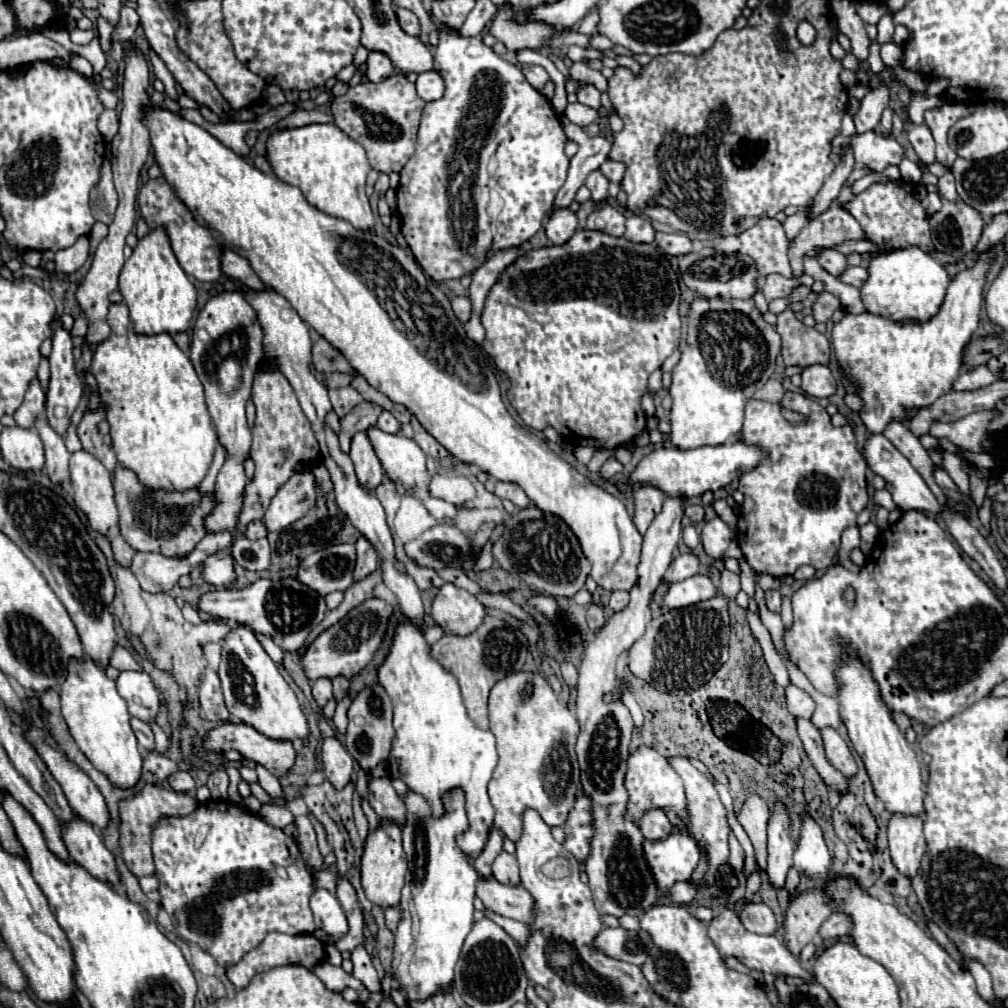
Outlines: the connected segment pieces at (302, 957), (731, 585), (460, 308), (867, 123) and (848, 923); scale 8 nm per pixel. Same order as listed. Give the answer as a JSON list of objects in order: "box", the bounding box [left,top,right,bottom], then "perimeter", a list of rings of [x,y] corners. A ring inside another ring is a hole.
[{"box":[226,933,326,989],"perimeter":[[[272,933],[272,935],[266,935],[264,943],[260,943],[260,947],[256,947],[256,951],[250,951],[236,967],[228,967],[226,975],[234,983],[236,989],[244,989],[244,987],[248,987],[250,979],[256,973],[266,973],[274,967],[284,967],[284,965],[300,965],[308,971],[314,971],[320,963],[324,963],[324,959],[326,959],[324,943],[320,939],[316,939],[314,935],[292,937],[292,935],[284,935],[284,933]]]},{"box":[722,569,740,599],"perimeter":[[[724,569],[724,571],[722,571],[722,583],[724,583],[724,595],[726,595],[728,599],[734,599],[736,593],[740,591],[740,577],[738,577],[736,573]]]},{"box":[452,297,470,323],"perimeter":[[[454,297],[452,299],[452,309],[454,309],[454,315],[458,317],[460,323],[466,323],[470,319],[470,299],[468,297]]]},{"box":[854,81,890,135],"perimeter":[[[880,81],[878,87],[874,87],[872,93],[860,101],[860,111],[856,113],[856,119],[854,119],[854,125],[856,125],[854,135],[862,135],[876,129],[876,125],[880,123],[882,109],[888,105],[888,97],[890,97],[890,85]]]},{"box":[820,911,852,937],"perimeter":[[[834,911],[820,927],[820,935],[826,937],[842,937],[852,931],[852,917],[844,911]]]}]

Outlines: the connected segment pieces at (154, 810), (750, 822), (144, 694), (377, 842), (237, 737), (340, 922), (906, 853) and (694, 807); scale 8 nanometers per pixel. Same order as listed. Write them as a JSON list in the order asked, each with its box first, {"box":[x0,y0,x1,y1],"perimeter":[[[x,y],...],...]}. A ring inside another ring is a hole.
[{"box":[120,783,198,875],"perimeter":[[[144,783],[142,791],[120,801],[120,853],[126,867],[136,875],[152,875],[154,861],[150,849],[150,833],[160,817],[168,815],[190,815],[198,807],[198,801],[192,793],[178,793],[174,789],[166,789],[160,783]]]},{"box":[738,795,768,867],"perimeter":[[[752,795],[744,801],[742,811],[738,811],[738,823],[748,833],[754,851],[758,867],[766,867],[766,821],[768,821],[768,803],[760,795]]]},{"box":[116,671,160,721],"perimeter":[[[120,671],[116,679],[116,687],[120,695],[128,703],[130,715],[142,719],[142,721],[152,721],[156,719],[160,701],[158,693],[154,689],[152,679],[144,671]]]},{"box":[362,823,408,907],"perimeter":[[[382,823],[366,839],[362,855],[362,887],[366,897],[380,907],[394,907],[400,901],[400,889],[404,887],[404,875],[408,869],[406,853],[402,849],[402,833],[396,823]]]},{"box":[204,723,296,779],"perimeter":[[[222,723],[220,727],[214,727],[208,731],[208,735],[204,737],[204,747],[208,751],[214,751],[214,753],[226,753],[230,749],[236,749],[240,751],[246,759],[252,759],[254,763],[266,767],[276,779],[282,779],[286,777],[286,773],[292,769],[294,765],[294,757],[296,757],[296,751],[292,747],[292,743],[276,743],[264,735],[260,735],[256,729],[244,725],[244,723]]]},{"box":[310,889,348,945],"perimeter":[[[318,889],[310,899],[310,907],[314,913],[316,927],[328,935],[326,943],[336,945],[348,933],[346,915],[344,915],[344,909],[340,907],[338,899],[334,895],[330,895],[326,889]]]},{"box":[888,813,926,877],"perimeter":[[[894,813],[888,821],[888,848],[894,865],[908,877],[916,875],[926,851],[922,815]]]},{"box":[670,757,728,885],"perimeter":[[[674,757],[670,759],[672,767],[676,767],[678,775],[684,779],[686,791],[688,791],[688,809],[690,809],[690,821],[688,821],[688,831],[692,831],[694,839],[698,841],[700,851],[708,851],[710,857],[710,869],[706,873],[706,885],[714,885],[714,877],[716,877],[716,869],[720,863],[728,861],[728,821],[726,821],[726,809],[720,801],[720,795],[712,783],[712,779],[708,775],[704,775],[702,771],[698,771],[690,761]]]}]

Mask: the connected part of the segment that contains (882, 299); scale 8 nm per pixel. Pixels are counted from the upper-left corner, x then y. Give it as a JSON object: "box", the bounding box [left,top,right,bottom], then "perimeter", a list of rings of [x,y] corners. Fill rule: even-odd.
{"box":[860,247,950,319],"perimeter":[[[918,247],[894,249],[874,255],[868,263],[868,279],[860,287],[862,301],[868,313],[884,315],[888,319],[930,319],[944,301],[950,279],[944,267]]]}

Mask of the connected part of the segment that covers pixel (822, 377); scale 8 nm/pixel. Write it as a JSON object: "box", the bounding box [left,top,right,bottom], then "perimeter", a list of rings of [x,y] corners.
{"box":[802,365,836,397],"perimeter":[[[810,365],[802,369],[802,391],[810,397],[830,397],[836,391],[836,379],[826,365]]]}

